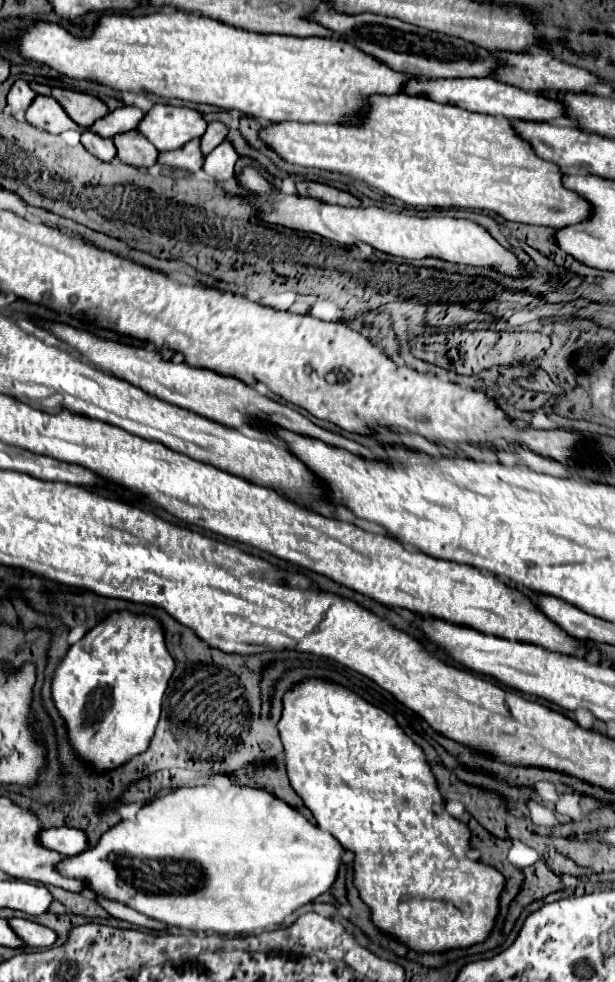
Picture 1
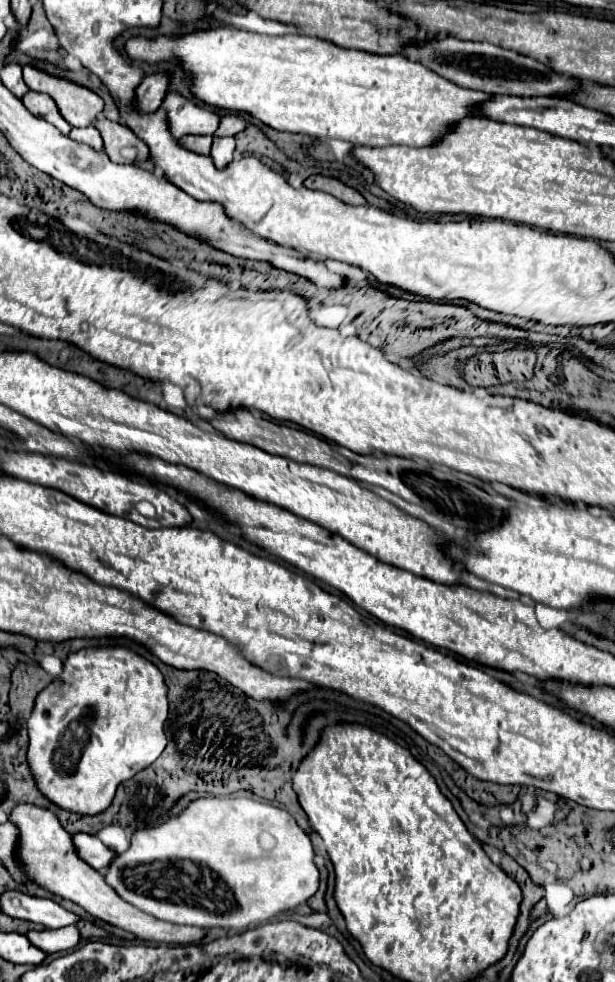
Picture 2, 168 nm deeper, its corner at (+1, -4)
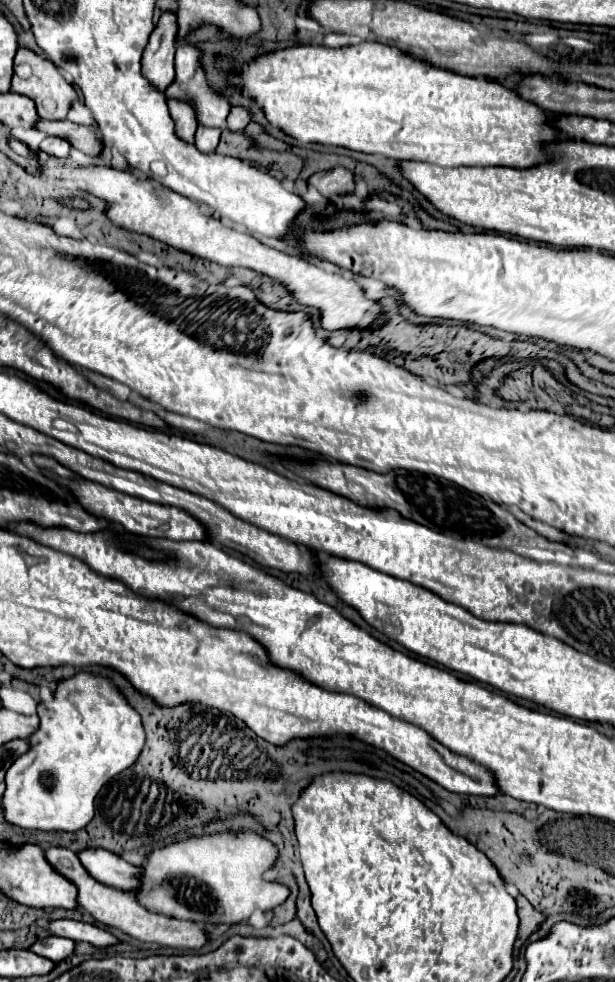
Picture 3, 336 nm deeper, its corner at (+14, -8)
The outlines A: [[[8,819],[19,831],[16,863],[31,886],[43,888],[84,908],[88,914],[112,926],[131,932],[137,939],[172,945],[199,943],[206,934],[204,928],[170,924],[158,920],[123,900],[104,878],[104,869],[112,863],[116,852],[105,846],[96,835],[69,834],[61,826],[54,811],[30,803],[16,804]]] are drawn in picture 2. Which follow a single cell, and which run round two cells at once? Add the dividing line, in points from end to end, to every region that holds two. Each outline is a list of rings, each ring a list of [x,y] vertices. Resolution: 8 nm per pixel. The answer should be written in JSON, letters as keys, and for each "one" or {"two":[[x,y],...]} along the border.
{"A":{"two":[[72,835],[70,839],[76,853],[97,870],[102,870]]}}

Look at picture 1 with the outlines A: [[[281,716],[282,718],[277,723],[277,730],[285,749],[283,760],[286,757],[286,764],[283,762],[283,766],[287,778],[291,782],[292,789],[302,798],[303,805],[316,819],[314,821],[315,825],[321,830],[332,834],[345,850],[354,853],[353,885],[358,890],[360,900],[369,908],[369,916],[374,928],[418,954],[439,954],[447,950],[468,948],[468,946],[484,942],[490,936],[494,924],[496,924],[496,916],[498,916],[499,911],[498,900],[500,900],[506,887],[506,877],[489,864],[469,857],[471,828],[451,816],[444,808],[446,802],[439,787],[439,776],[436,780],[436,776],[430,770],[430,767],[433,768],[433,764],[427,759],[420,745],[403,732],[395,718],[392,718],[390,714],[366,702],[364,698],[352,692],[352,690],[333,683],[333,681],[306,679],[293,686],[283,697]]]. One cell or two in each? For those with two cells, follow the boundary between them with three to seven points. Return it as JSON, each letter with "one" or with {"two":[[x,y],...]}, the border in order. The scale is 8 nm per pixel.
{"A":"one"}

